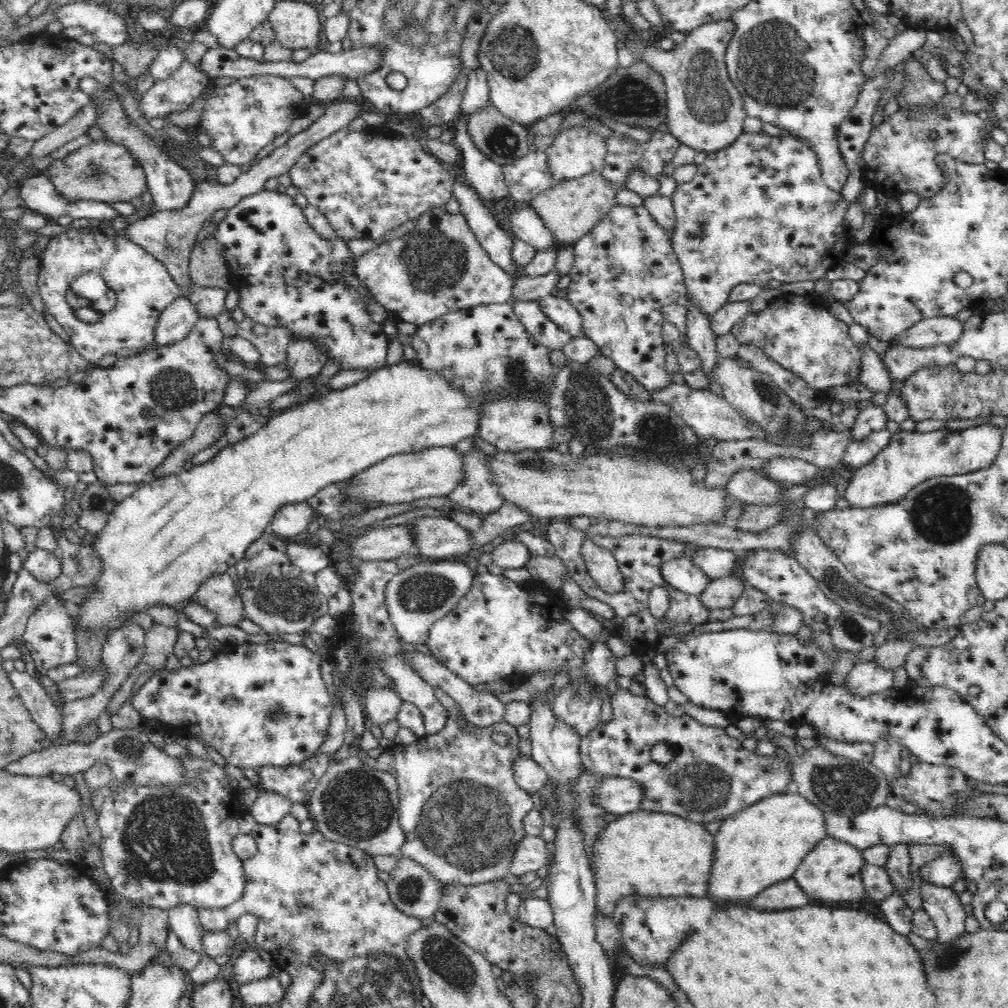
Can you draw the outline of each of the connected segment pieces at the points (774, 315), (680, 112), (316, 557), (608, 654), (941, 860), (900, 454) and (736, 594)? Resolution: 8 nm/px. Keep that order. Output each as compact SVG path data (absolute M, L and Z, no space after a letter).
M816 292L812 295L783 293L764 310L754 311L743 318L742 324L732 328L732 334L738 338L740 346L758 347L777 365L790 370L820 392L833 386L858 383L861 374L859 348L848 335L849 327L831 315L828 307Z
M604 9L604 18L611 23L612 29L618 32L620 36L619 43L624 47L636 49L638 61L644 61L656 71L663 79L668 98L668 114L666 115L666 124L670 128L671 134L679 143L684 143L697 152L716 152L731 146L742 134L747 113L745 112L744 102L738 89L730 80L727 73L727 64L725 63L725 52L732 38L734 31L733 19L728 18L718 22L711 22L696 27L688 33L687 38L680 44L677 44L671 51L664 50L652 45L647 39L646 34L640 33L624 20L621 14L612 14Z
M288 540L287 553L290 560L303 570L304 575L311 573L315 576L321 570L333 565L333 561L320 548L302 541Z
M596 642L583 661L582 669L592 682L606 686L617 677L616 657L606 642Z
M950 848L944 850L941 856L923 866L920 874L924 881L934 882L936 886L952 887L955 882L964 879L964 870L958 856Z
M989 423L960 431L948 431L940 428L932 432L917 432L915 430L896 432L891 436L890 442L880 451L880 454L872 459L872 462L860 467L854 472L851 479L844 481L842 493L856 509L900 502L913 488L916 488L921 482L926 482L929 478L951 477L988 468L998 456L1002 438L1002 430Z
M732 575L726 576L712 580L700 598L710 611L724 608L732 609L734 604L742 598L746 587L747 585L740 578Z

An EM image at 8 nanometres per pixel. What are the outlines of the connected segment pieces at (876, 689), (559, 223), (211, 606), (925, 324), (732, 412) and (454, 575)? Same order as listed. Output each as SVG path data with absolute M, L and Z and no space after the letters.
M877 660L857 662L849 673L847 685L852 692L862 696L880 694L894 686L894 671L877 664Z
M600 171L585 176L556 183L553 187L536 195L530 203L552 232L553 238L560 242L577 243L600 222L608 211L617 205L617 190L605 181Z
M228 572L214 574L200 584L193 601L216 613L219 625L236 627L246 618L243 599L236 593L237 583Z
M955 317L925 318L895 338L895 344L910 348L951 345L961 339L964 323Z
M671 383L667 388L650 390L650 397L656 399L657 403L667 404L681 419L686 426L692 427L700 438L715 437L717 441L722 440L746 440L760 439L764 431L760 431L754 423L746 421L730 403L722 397L712 393L710 389L693 389L686 384Z
M448 560L416 563L396 574L386 586L385 604L399 637L412 645L423 644L431 627L445 618L471 590L475 576L468 565Z

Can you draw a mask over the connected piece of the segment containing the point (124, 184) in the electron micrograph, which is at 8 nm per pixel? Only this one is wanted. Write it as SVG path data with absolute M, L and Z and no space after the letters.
M106 139L94 141L65 158L51 163L48 176L56 186L57 192L65 200L105 202L118 207L124 207L129 200L141 196L149 190L147 177L143 167L134 160L134 155L122 143L108 142Z

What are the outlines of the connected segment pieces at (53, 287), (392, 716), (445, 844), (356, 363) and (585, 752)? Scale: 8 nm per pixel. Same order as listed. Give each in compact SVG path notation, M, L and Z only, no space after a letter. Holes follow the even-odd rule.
M74 229L54 236L46 247L40 270L38 286L43 304L64 329L69 342L90 363L98 363L104 356L116 354L124 348L138 350L142 346L150 347L155 341L155 328L160 315L169 304L182 296L180 287L166 265L143 247L127 240L122 233L107 236L84 234ZM88 271L100 273L117 294L115 307L98 322L82 320L66 301L66 292L71 289L71 282Z
M382 686L369 687L364 694L365 711L373 725L384 727L387 722L397 719L402 698L396 691Z
M450 714L450 720L445 724L442 731L438 731L435 735L426 734L424 737L417 738L413 743L408 745L393 744L385 749L385 751L376 758L367 757L367 763L376 770L383 770L393 774L398 781L399 786L399 806L397 808L398 817L396 820L400 821L400 827L404 831L405 841L401 848L401 854L404 857L416 861L425 869L429 870L442 884L454 884L456 887L474 886L476 883L487 883L504 879L509 874L509 867L512 866L513 855L517 852L517 846L521 839L527 834L523 825L524 817L532 810L539 807L537 800L530 796L523 788L518 786L512 766L515 764L516 758L520 757L520 750L518 749L518 741L520 736L516 733L516 727L510 725L508 722L500 722L490 728L482 728L474 734L470 734L466 728L460 728L460 724L456 724L454 720L456 716ZM492 734L505 734L508 736L508 741L505 746L501 746L494 741Z
M264 188L229 208L217 229L216 241L232 272L231 283L244 290L240 308L246 317L289 329L292 340L309 337L330 352L332 360L340 360L342 368L374 370L387 365L389 336L370 318L360 295L338 275L340 270L355 272L354 254L344 239L328 244L316 234L294 197Z
M618 689L612 695L611 703L614 714L612 721L608 724L601 722L581 738L581 762L584 769L597 776L632 778L637 781L645 789L645 797L641 801L641 808L644 810L674 814L705 825L716 818L731 817L763 798L784 793L792 784L793 774L784 768L780 760L768 756L764 768L764 758L742 748L742 740L730 737L725 728L705 726L686 714L680 717L671 716L666 713L666 708L654 704L647 696L633 695L628 689ZM662 742L668 742L676 752L676 758L670 764L658 764L656 760L652 760L652 748Z

